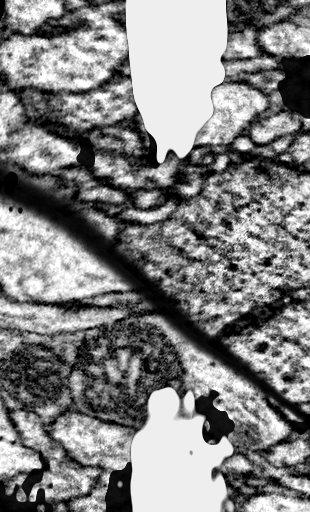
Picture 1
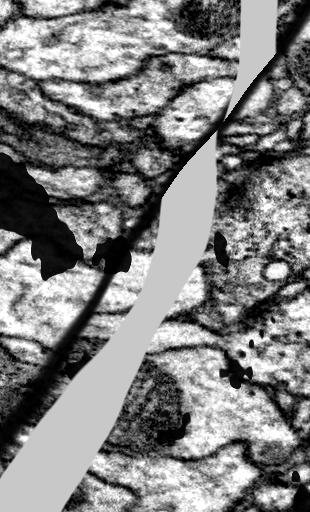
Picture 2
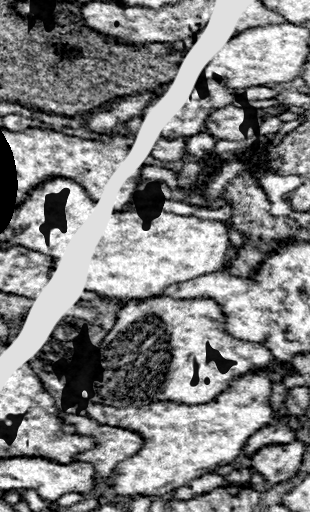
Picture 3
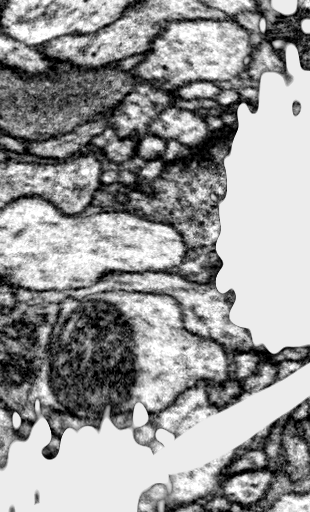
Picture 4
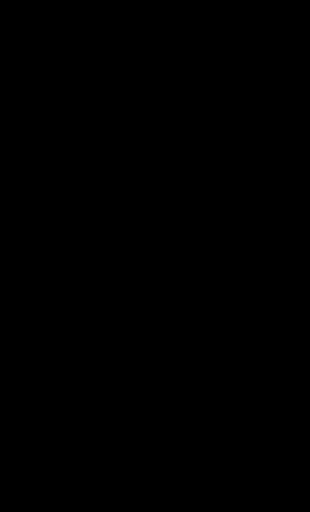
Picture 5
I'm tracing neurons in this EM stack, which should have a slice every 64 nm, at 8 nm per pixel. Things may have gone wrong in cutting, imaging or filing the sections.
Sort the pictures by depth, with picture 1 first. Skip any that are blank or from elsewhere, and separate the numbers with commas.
1, 2, 4, 3

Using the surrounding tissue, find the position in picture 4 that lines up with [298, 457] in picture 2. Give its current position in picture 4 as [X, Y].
[261, 440]

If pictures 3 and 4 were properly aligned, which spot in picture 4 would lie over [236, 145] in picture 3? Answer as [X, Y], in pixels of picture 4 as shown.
[194, 152]

